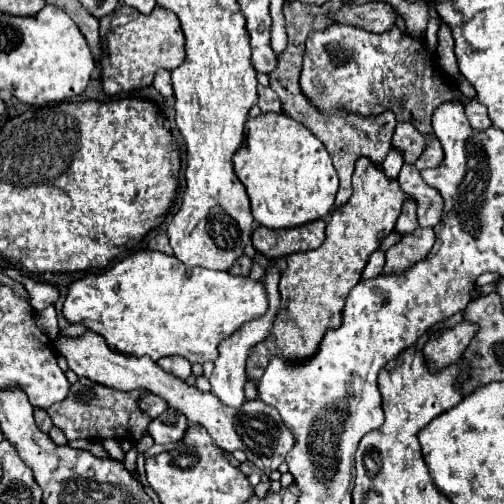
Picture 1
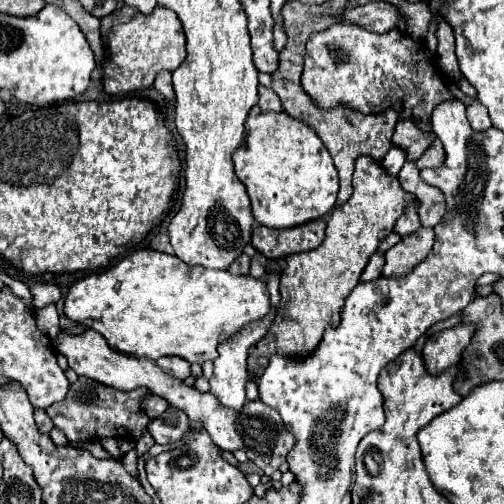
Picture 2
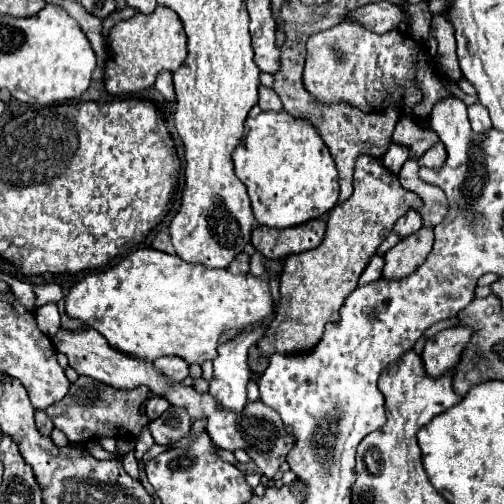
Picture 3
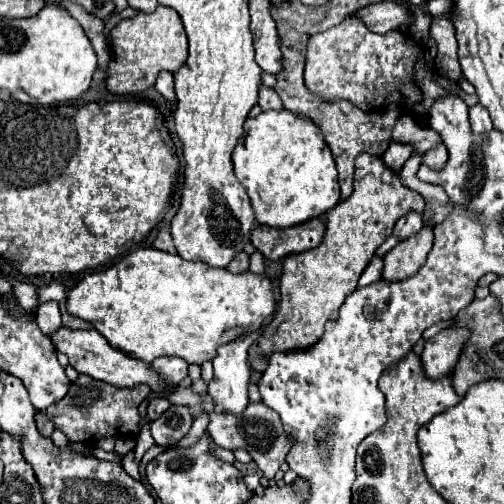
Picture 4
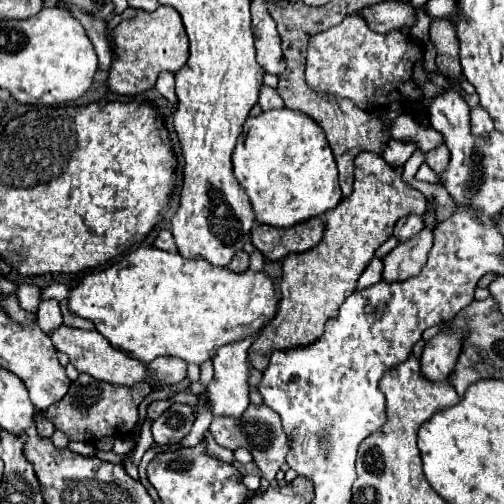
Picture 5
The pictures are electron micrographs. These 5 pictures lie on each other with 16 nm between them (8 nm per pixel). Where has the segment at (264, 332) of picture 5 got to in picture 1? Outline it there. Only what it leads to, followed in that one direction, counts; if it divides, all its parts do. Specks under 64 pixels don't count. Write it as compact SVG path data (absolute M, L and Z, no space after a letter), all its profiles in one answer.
M368 158L356 160L356 170L352 176L352 196L344 206L338 206L328 216L326 240L320 248L292 254L286 258L286 270L280 278L280 310L272 332L252 348L248 356L248 380L260 382L264 368L272 356L282 356L286 360L302 360L316 352L326 328L338 328L342 322L342 308L352 286L360 282L362 270L368 264L372 252L378 250L380 240L394 230L394 224L402 212L404 200L412 200L396 178L384 176L384 170Z

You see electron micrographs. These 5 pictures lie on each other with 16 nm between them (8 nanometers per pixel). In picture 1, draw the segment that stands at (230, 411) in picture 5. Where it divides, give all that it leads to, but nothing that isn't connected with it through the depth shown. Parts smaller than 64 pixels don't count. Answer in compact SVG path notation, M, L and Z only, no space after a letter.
M270 268L266 270L266 276L264 276L264 284L266 284L266 292L268 292L268 302L270 302L270 308L268 312L258 318L258 320L252 320L248 324L244 324L238 332L234 332L228 340L224 340L218 348L220 356L214 360L214 372L210 376L210 384L212 384L212 394L216 398L222 400L224 406L230 406L230 408L240 408L244 402L246 402L246 396L244 396L244 384L248 382L246 378L246 358L250 354L250 348L256 346L260 340L264 340L272 328L272 322L276 318L276 312L278 312L278 306L280 306L280 292L278 292L278 280L280 280L280 270L276 268Z

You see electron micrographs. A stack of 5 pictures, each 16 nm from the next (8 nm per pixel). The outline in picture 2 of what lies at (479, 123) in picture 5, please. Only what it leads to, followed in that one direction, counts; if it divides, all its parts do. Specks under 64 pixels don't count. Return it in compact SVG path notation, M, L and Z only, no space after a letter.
M480 102L470 104L466 110L468 110L468 120L470 120L474 132L486 132L488 128L492 128L492 122L490 122L488 110L486 110Z

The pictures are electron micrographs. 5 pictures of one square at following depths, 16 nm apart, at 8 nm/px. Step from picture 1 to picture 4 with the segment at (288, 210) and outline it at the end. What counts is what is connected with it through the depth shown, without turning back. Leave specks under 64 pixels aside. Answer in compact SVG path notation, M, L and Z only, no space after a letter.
M286 108L268 110L268 112L258 114L256 118L248 118L244 122L244 134L234 148L232 162L234 162L234 174L240 180L240 184L246 188L256 220L260 224L274 226L274 228L296 226L308 218L316 218L332 210L340 202L336 162L322 136L322 130L310 118L290 112Z

